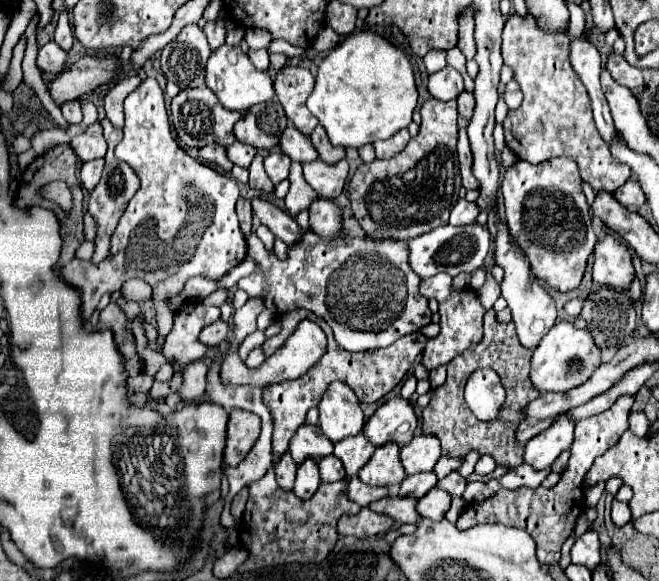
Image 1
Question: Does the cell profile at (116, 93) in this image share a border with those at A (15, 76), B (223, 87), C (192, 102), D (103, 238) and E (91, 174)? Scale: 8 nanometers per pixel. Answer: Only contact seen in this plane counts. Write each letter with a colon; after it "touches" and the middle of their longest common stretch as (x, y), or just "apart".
A: apart
B: apart
C: apart
D: touches (112, 123)
E: apart

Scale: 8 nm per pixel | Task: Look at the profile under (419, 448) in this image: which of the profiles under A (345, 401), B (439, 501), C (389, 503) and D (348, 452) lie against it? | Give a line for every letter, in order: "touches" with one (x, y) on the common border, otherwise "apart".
A: apart
B: apart
C: apart
D: apart

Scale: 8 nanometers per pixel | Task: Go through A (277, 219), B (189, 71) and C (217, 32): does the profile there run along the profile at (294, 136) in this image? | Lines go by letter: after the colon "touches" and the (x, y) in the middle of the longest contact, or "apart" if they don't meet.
A: apart
B: apart
C: apart

